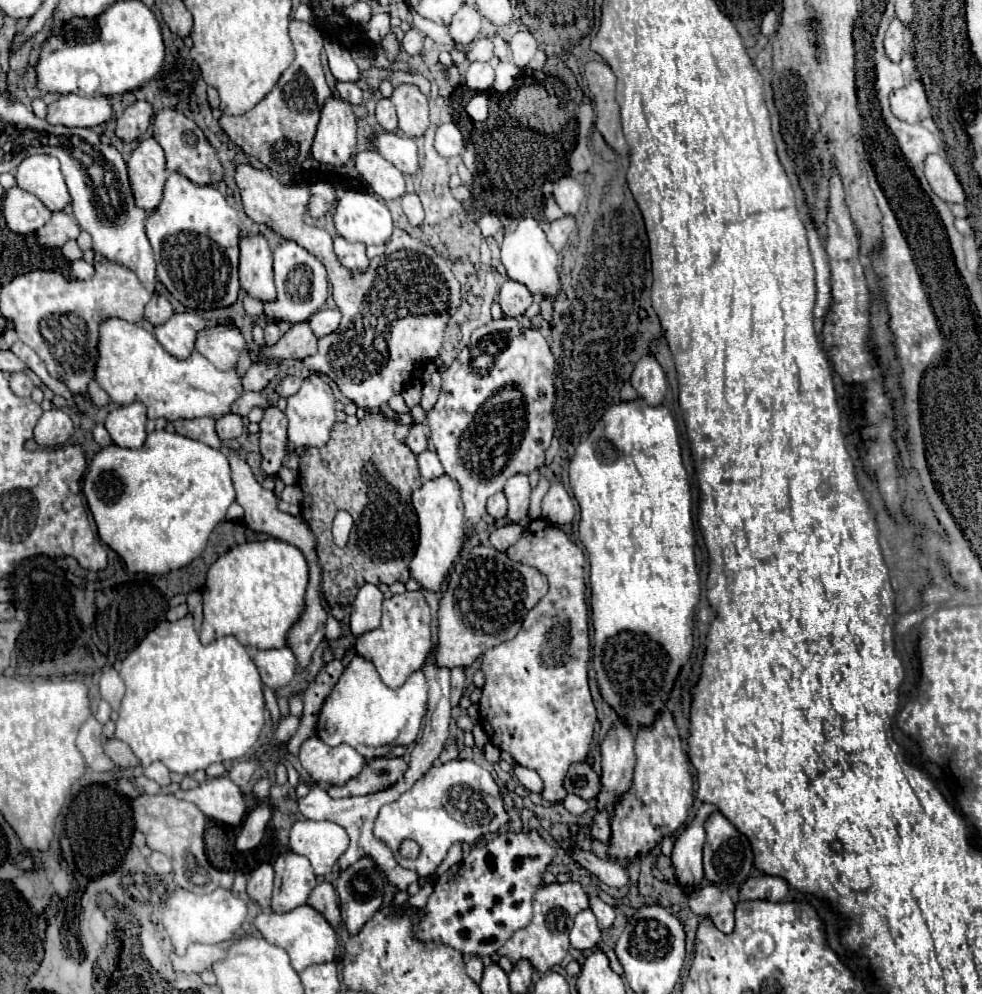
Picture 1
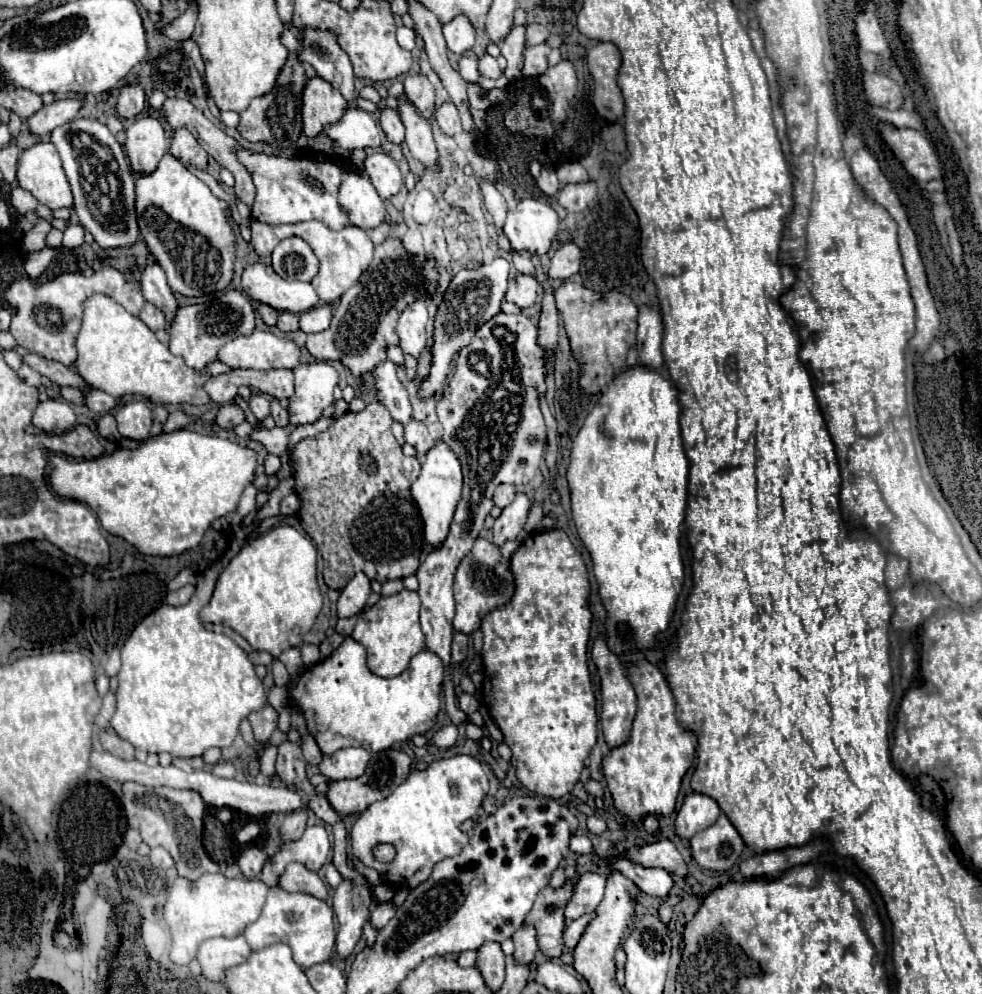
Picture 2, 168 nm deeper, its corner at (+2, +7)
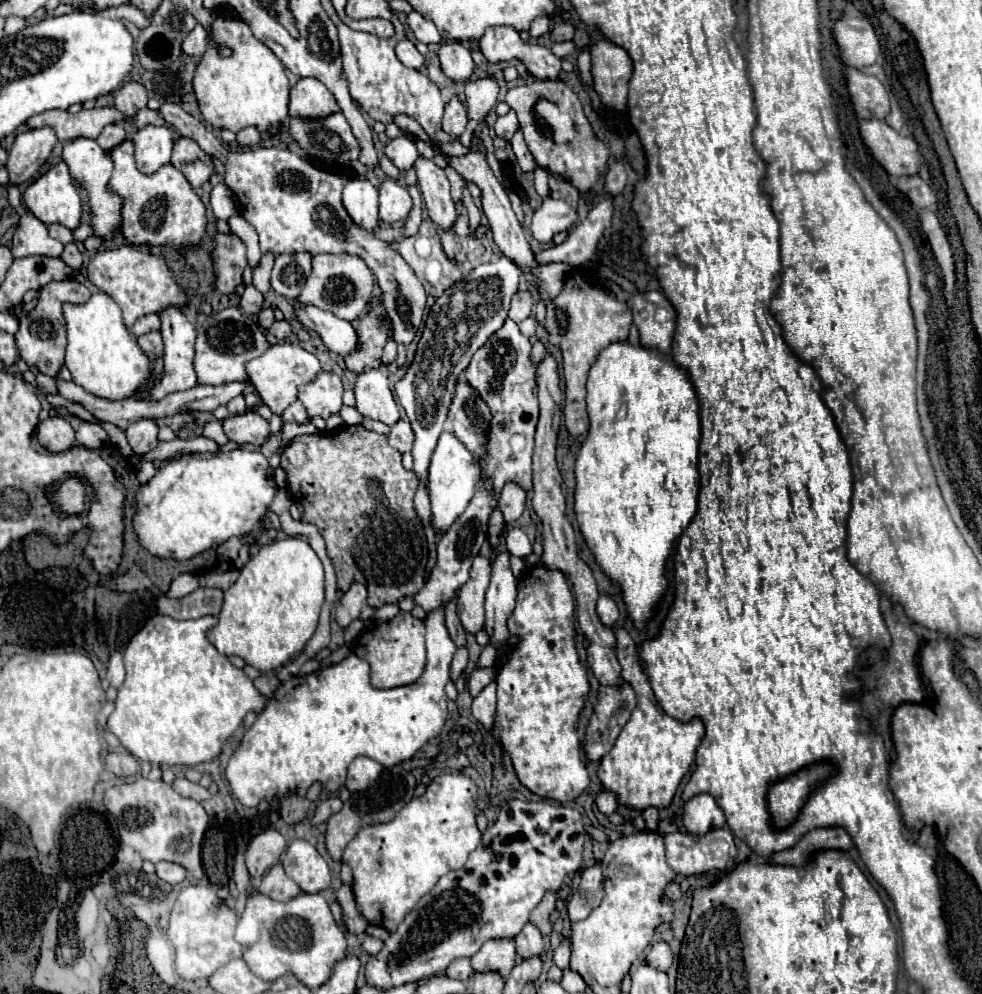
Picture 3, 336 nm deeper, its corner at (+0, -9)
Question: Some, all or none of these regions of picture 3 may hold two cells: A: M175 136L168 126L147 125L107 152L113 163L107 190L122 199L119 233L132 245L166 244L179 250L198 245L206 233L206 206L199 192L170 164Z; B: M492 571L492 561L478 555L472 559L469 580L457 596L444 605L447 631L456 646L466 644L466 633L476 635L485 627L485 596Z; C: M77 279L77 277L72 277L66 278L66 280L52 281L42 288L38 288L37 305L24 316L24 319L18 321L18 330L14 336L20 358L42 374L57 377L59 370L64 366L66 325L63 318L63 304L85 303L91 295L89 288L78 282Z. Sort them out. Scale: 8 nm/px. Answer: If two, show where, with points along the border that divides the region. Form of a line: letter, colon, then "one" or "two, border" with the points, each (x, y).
A: two, border (131, 137), (135, 164), (141, 171), (151, 173), (164, 163), (169, 164)
B: two, border (457, 596), (455, 607), (462, 623), (462, 628), (466, 632)
C: one

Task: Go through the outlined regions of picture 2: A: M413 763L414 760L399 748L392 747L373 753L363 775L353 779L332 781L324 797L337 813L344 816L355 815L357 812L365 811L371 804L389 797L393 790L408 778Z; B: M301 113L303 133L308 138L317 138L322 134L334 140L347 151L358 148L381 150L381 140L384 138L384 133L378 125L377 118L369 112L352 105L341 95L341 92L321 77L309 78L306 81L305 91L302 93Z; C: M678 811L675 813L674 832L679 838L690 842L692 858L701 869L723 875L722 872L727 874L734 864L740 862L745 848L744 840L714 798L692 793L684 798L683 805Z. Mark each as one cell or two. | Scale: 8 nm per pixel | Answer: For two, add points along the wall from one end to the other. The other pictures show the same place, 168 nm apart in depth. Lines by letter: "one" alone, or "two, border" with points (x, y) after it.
A: one
B: two, border (351, 105), (345, 110), (339, 120), (330, 124), (324, 130), (324, 134)
C: two, border (722, 811), (712, 823), (701, 829), (690, 841)

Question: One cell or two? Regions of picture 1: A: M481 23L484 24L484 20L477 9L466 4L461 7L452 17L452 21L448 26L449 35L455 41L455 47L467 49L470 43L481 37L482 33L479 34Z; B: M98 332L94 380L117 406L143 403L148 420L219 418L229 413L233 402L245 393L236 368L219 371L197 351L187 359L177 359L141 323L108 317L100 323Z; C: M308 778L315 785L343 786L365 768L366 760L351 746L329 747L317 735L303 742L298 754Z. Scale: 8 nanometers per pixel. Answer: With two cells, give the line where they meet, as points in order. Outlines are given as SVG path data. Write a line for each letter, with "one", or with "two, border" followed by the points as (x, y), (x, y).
A: one
B: one
C: one

